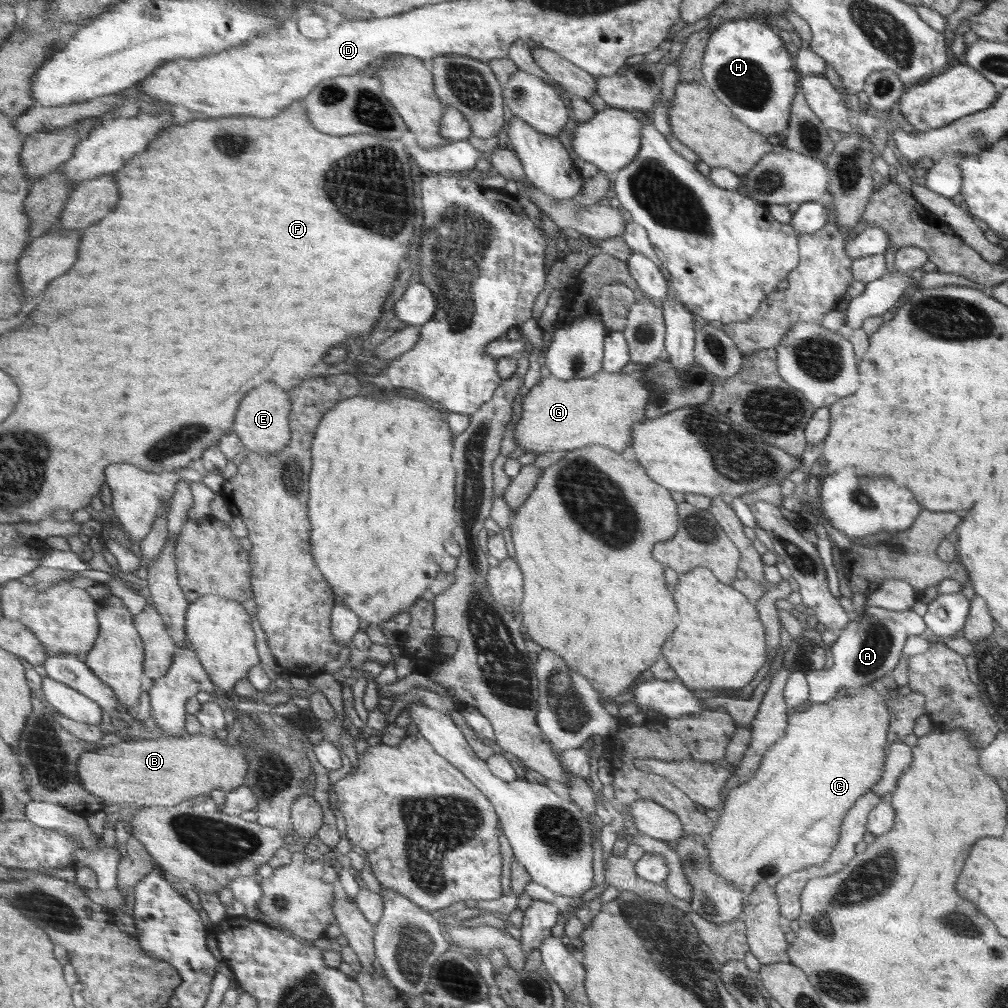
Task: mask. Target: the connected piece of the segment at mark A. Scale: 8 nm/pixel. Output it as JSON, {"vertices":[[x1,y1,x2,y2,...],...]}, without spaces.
{"vertices":[[864,605,850,619,846,628,838,632,838,639,830,646,832,667,812,670,805,675,809,684,809,702,822,703,834,699,841,689,857,691,875,680,889,675,897,666,906,639,914,635,929,635,926,623,912,609,891,611]]}

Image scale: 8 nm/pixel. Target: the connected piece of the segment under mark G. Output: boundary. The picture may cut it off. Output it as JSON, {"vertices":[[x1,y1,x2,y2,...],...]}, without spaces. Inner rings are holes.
{"vertices":[[601,370,594,377,582,380,563,381,556,376,541,378,530,393,524,397,522,418,516,424,514,437,517,446,528,453,562,452,585,448,590,445,604,445,609,450,622,453,632,446,633,430,647,421,647,405,655,388,639,372,611,373]]}

